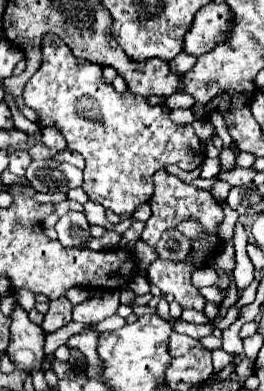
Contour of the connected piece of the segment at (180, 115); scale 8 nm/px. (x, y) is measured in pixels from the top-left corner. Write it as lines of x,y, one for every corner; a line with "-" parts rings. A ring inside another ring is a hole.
172,110
172,118
174,118
174,124
190,124
196,120
196,110

